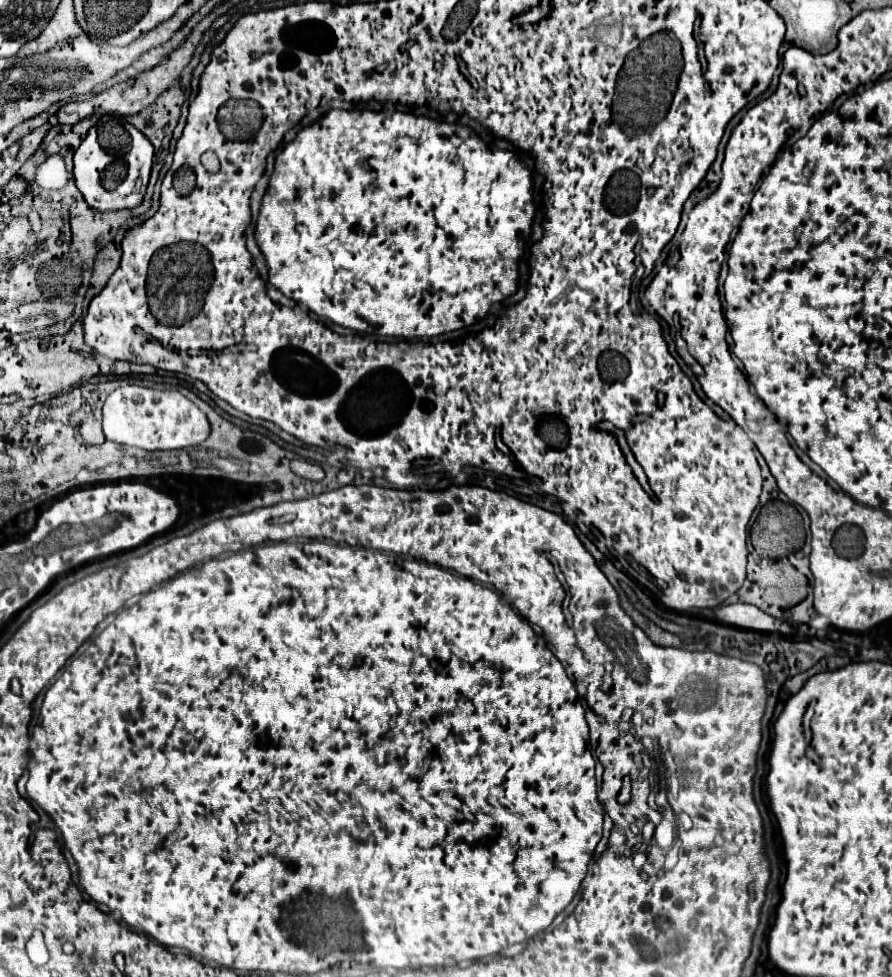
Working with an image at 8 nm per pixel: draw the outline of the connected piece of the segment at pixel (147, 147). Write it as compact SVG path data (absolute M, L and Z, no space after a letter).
M98 119L74 153L74 181L96 211L118 211L140 205L150 179L154 147L142 131L122 119Z

